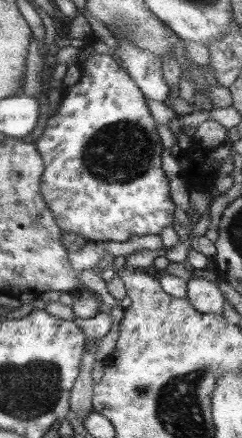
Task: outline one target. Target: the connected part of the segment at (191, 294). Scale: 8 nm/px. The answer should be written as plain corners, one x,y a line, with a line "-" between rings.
192,275
186,282
186,299
201,314
220,313
224,296
216,282
205,280
200,275

